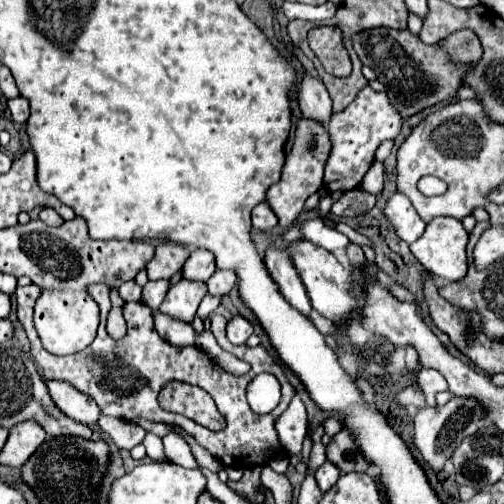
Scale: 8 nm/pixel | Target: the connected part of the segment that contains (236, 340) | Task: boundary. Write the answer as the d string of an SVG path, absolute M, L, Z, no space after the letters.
M237 314L227 322L227 338L231 344L245 344L251 334L253 334L253 326L243 316Z

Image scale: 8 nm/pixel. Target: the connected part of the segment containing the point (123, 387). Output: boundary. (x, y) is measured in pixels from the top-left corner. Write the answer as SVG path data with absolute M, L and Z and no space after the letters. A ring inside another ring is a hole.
M35 284L29 286L19 286L15 296L17 296L17 316L29 336L31 342L31 354L35 364L41 368L43 378L47 380L67 380L69 384L73 384L77 390L85 392L87 396L95 398L95 402L101 408L101 414L107 416L117 416L123 420L131 420L131 418L145 418L151 422L171 422L171 424L179 424L185 432L189 432L203 448L207 448L223 466L231 466L231 468L249 468L249 466L263 466L273 454L279 454L283 450L283 446L279 444L277 432L275 432L275 418L279 418L285 408L289 406L291 398L293 398L293 386L287 382L285 372L281 362L263 346L255 346L255 348L247 348L247 346L229 346L229 352L235 354L237 358L245 360L251 364L251 370L243 376L233 376L229 372L225 372L221 366L217 366L213 360L207 358L207 354L203 350L199 350L197 346L173 346L167 344L153 326L153 310L143 304L143 302L127 302L123 306L123 316L127 322L127 334L121 340L111 340L111 336L105 330L105 318L107 318L107 310L111 308L109 302L109 286L107 284L91 284L89 294L93 300L97 300L99 310L101 310L101 324L99 324L99 332L95 342L79 352L79 354L71 354L71 356L55 356L51 352L47 352L33 328L33 306L35 300L41 296L41 288L37 288ZM261 372L269 372L273 374L279 382L281 382L281 402L279 406L273 410L273 414L267 416L259 416L253 414L251 408L247 406L245 400L245 388L251 382L253 376L261 374ZM167 382L185 382L191 386L199 386L203 390L207 390L219 412L225 416L225 428L219 432L213 432L205 426L199 426L197 422L185 418L185 416L177 416L173 412L167 412L159 406L157 396L159 390L167 384Z

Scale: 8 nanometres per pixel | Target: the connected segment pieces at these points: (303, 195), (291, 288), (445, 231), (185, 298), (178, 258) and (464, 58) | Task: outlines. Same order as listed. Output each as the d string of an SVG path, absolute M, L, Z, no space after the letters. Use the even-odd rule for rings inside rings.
M301 116L297 120L293 146L287 152L285 166L281 170L281 180L267 190L267 204L271 206L271 210L275 210L281 226L293 224L301 214L305 200L323 186L323 168L329 154L331 154L331 138L327 128L317 120L307 120L305 116Z
M277 244L273 248L267 250L265 256L265 268L269 272L269 276L273 278L273 282L277 284L279 292L283 294L283 298L301 314L311 316L311 302L307 292L303 290L303 282L299 280L297 270L291 264L289 254L283 248L285 244Z
M439 216L435 220L431 220L423 232L423 236L419 240L415 240L411 244L411 252L415 254L415 258L435 276L441 276L449 282L461 280L467 274L467 232L461 224L461 220L451 218L451 216Z
M181 278L177 284L173 284L161 304L161 312L183 320L183 322L193 322L193 316L197 312L199 302L207 294L207 284L205 282L195 282Z
M159 244L155 248L155 256L147 264L149 280L161 280L171 278L177 270L183 268L185 260L189 258L189 250L179 244Z
M373 28L353 36L355 52L359 54L361 62L375 70L377 80L385 84L387 96L391 96L391 104L399 108L403 120L411 118L413 114L435 106L437 102L451 100L457 96L457 90L465 86L463 74L475 68L479 56L483 56L483 48L479 38L471 30L463 30L461 34L451 34L441 44L427 46L419 40L419 36L411 34L409 30L387 30L387 28ZM461 42L465 48L461 50ZM467 42L475 42L475 50L467 50Z

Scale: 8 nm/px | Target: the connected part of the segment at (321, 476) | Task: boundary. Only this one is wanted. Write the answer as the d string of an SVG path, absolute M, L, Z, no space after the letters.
M325 460L321 464L321 468L317 470L317 476L315 478L317 478L317 484L319 484L321 492L327 492L339 480L339 470L329 460Z

